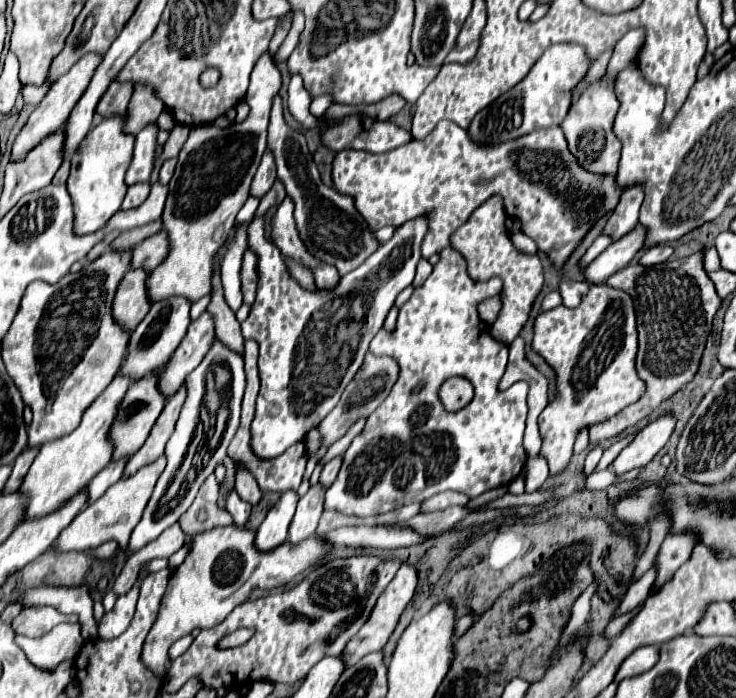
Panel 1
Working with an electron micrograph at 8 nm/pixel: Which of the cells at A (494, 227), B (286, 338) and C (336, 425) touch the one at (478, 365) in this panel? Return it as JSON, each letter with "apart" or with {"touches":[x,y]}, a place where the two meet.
{"A":{"touches":[473,278]},"B":{"touches":[373,338]},"C":{"touches":[392,385]}}

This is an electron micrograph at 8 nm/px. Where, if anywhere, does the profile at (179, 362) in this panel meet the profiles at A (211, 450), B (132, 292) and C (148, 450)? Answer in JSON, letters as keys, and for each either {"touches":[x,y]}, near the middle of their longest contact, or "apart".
{"A":{"touches":[200,361]},"B":"apart","C":{"touches":[176,391]}}

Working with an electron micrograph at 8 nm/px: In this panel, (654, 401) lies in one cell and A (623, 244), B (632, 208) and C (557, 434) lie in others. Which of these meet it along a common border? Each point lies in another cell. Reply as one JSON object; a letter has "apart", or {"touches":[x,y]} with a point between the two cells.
{"A":{"touches":[616,271]},"B":"apart","C":{"touches":[635,354]}}

